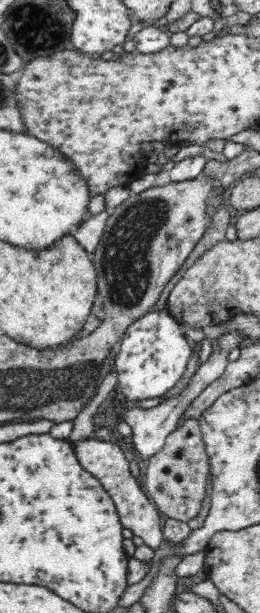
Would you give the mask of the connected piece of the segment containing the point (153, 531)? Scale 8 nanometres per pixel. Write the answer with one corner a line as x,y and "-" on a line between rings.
91,438
71,443
73,450
75,450
77,462
83,466
85,471
99,480
105,491
111,496
123,527
131,529
133,535
141,538
143,543
152,548
153,551
157,549
164,541
164,535
161,532
161,519
164,516
149,503
147,495
141,490
141,485
139,486
140,483
131,475
129,462
124,457
123,449
114,443
97,441

